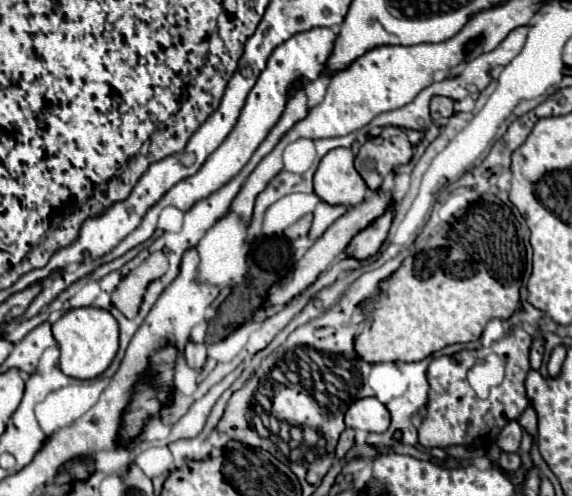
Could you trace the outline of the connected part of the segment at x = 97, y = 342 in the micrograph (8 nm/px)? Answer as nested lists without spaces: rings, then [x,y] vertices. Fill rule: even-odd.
[[[76,308],[64,314],[58,322],[52,324],[52,334],[58,342],[58,348],[62,352],[60,356],[60,370],[66,376],[78,378],[78,380],[92,380],[100,376],[114,360],[118,352],[118,322],[116,318],[100,308]]]

